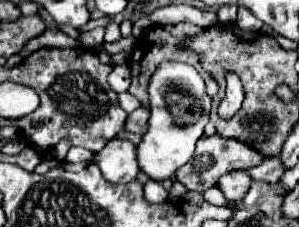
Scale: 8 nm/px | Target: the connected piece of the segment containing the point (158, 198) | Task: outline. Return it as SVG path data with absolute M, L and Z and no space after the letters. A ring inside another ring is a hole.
M147 182L145 184L145 200L151 204L163 204L167 200L167 190L159 182Z

